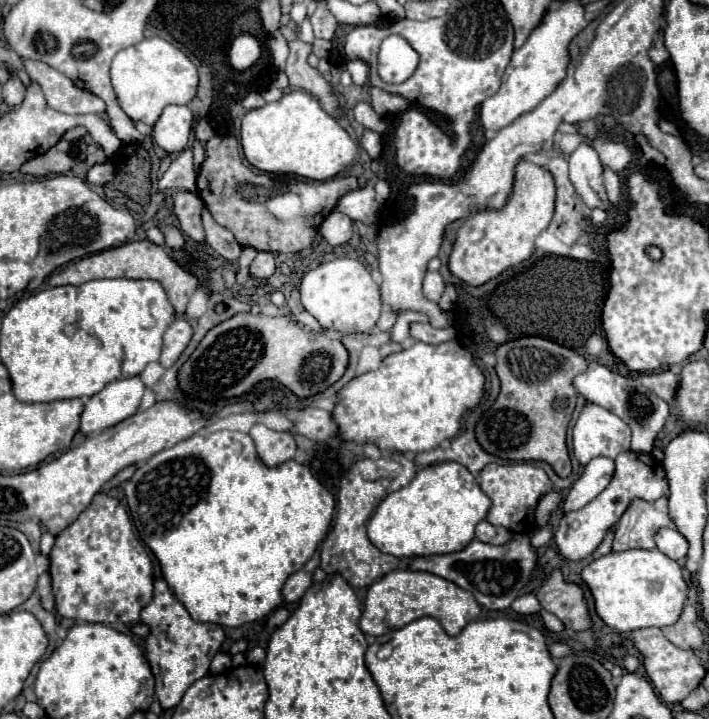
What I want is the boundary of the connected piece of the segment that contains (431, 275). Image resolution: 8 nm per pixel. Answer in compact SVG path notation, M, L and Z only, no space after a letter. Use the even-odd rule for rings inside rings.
M428 271L426 273L426 287L424 287L424 297L430 299L430 301L440 301L444 293L444 281L442 281L442 275L438 271Z

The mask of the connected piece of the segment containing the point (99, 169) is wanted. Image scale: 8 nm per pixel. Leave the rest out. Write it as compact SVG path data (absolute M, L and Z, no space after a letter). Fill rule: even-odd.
M96 163L88 171L88 177L86 179L88 179L88 183L100 183L100 185L104 185L104 183L112 181L114 175L116 175L116 169L110 163Z

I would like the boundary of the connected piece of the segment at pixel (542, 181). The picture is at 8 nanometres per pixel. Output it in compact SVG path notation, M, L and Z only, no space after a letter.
M520 161L514 173L514 187L508 203L502 209L484 209L470 215L458 229L454 249L448 259L448 269L454 277L468 285L482 285L508 267L514 267L534 253L534 239L548 227L554 215L556 185L550 175L540 165Z

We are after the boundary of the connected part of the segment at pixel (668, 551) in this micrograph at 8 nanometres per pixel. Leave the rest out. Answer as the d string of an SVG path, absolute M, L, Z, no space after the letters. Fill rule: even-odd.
M668 527L660 529L656 533L654 541L656 541L658 551L662 551L666 557L670 557L674 561L684 559L688 553L688 541L676 529L668 529Z

